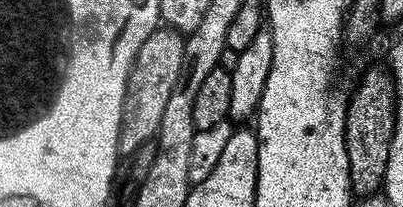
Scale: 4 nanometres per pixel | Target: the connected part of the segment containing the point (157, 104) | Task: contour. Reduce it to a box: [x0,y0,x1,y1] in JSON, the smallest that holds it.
[120,27,185,155]

